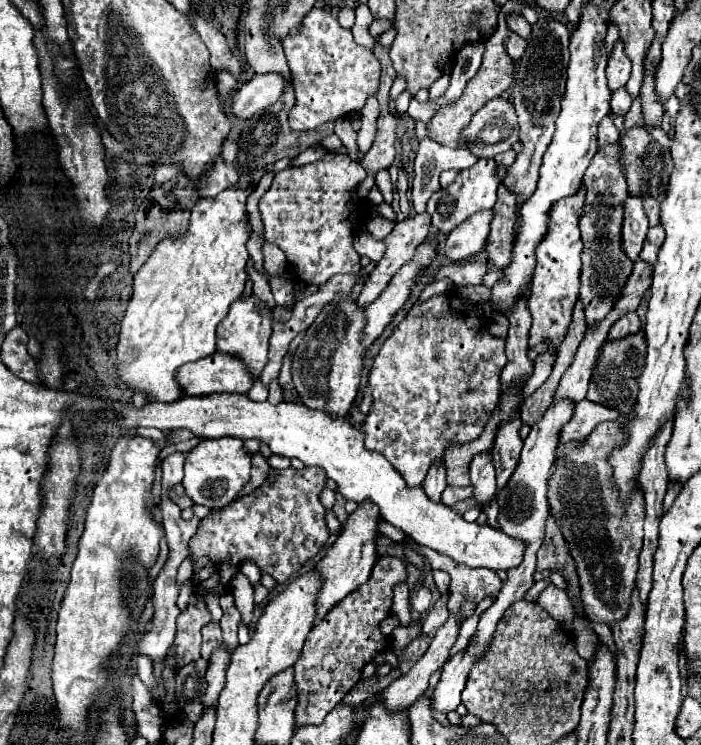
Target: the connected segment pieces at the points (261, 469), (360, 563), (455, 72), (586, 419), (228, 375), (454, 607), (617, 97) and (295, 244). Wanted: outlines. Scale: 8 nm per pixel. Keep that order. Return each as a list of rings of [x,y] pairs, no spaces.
[[[256,452],[256,454],[252,456],[252,474],[250,474],[250,484],[248,484],[248,488],[244,488],[242,494],[250,494],[252,490],[256,490],[256,488],[264,482],[268,470],[270,470],[270,466],[268,466],[266,458],[264,458],[260,452]]]
[[[374,504],[358,506],[358,510],[354,510],[348,516],[348,522],[344,524],[336,542],[328,548],[326,556],[316,564],[314,570],[324,580],[322,580],[320,590],[316,594],[314,624],[318,624],[338,602],[342,602],[348,594],[352,594],[358,586],[362,586],[368,580],[368,576],[372,572],[372,566],[378,558],[376,556],[376,534],[378,534],[376,524],[378,524],[378,520],[380,520],[380,514],[378,514],[378,508]]]
[[[472,42],[472,44],[466,44],[460,52],[460,60],[454,64],[452,68],[452,82],[450,82],[450,88],[448,92],[442,96],[442,100],[456,100],[460,96],[460,92],[464,90],[464,84],[468,78],[472,78],[480,66],[480,60],[482,60],[482,54],[484,54],[484,44],[482,42]]]
[[[582,400],[576,404],[574,408],[574,416],[570,418],[570,422],[562,428],[562,434],[560,434],[560,442],[568,442],[570,438],[588,438],[592,434],[592,430],[602,424],[602,422],[610,422],[610,420],[616,420],[620,416],[618,410],[614,408],[606,408],[602,404],[596,404],[596,402],[590,402],[590,400]]]
[[[216,352],[208,358],[184,364],[178,370],[178,382],[188,396],[206,396],[216,392],[246,394],[256,378],[244,360]]]
[[[412,542],[412,546],[416,548],[418,554],[422,554],[422,558],[430,564],[430,568],[438,568],[438,570],[446,570],[452,578],[450,582],[450,598],[448,598],[448,610],[450,612],[458,612],[460,602],[464,598],[472,600],[472,602],[480,602],[484,596],[496,596],[496,592],[500,590],[500,578],[494,570],[486,570],[486,568],[468,568],[468,566],[460,566],[454,560],[438,554],[436,550],[430,550],[426,546],[418,546]]]
[[[626,86],[618,88],[614,94],[612,94],[612,110],[618,112],[618,114],[626,114],[630,110],[630,104],[632,104],[632,96],[628,94]]]
[[[328,152],[318,162],[278,172],[268,192],[260,198],[258,208],[264,236],[286,254],[288,264],[296,270],[300,280],[324,284],[334,274],[360,272],[360,256],[352,248],[352,240],[366,214],[358,214],[358,222],[352,222],[350,212],[356,206],[360,210],[364,204],[356,194],[356,186],[364,176],[364,168],[350,160],[348,154]]]

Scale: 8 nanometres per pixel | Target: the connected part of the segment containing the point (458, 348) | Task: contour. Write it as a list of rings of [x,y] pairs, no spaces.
[[[456,290],[412,306],[374,358],[368,382],[374,404],[364,420],[364,444],[384,454],[410,486],[420,486],[432,460],[442,460],[448,442],[462,444],[474,440],[484,430],[484,424],[500,400],[498,376],[504,360],[504,340],[488,332],[488,322],[478,318],[476,306],[464,302]]]

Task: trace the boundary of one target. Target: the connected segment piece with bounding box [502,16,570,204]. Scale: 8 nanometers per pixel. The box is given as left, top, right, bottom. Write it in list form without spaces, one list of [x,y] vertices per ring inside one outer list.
[[[542,16],[538,24],[532,26],[532,36],[528,38],[528,48],[524,56],[516,62],[512,102],[518,114],[520,142],[524,144],[524,150],[516,156],[516,162],[508,168],[506,178],[502,182],[506,188],[510,188],[520,196],[520,204],[536,190],[538,168],[554,134],[554,122],[558,118],[560,102],[566,90],[566,76],[562,74],[562,66],[568,66],[570,60],[568,44],[570,44],[570,34],[566,26],[562,22]]]

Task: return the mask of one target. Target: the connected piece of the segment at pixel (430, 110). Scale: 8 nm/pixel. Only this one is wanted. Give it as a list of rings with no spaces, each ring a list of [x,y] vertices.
[[[416,98],[410,100],[410,116],[416,118],[416,120],[422,120],[424,124],[428,124],[428,120],[432,118],[434,112],[436,112],[436,102],[420,104]]]

